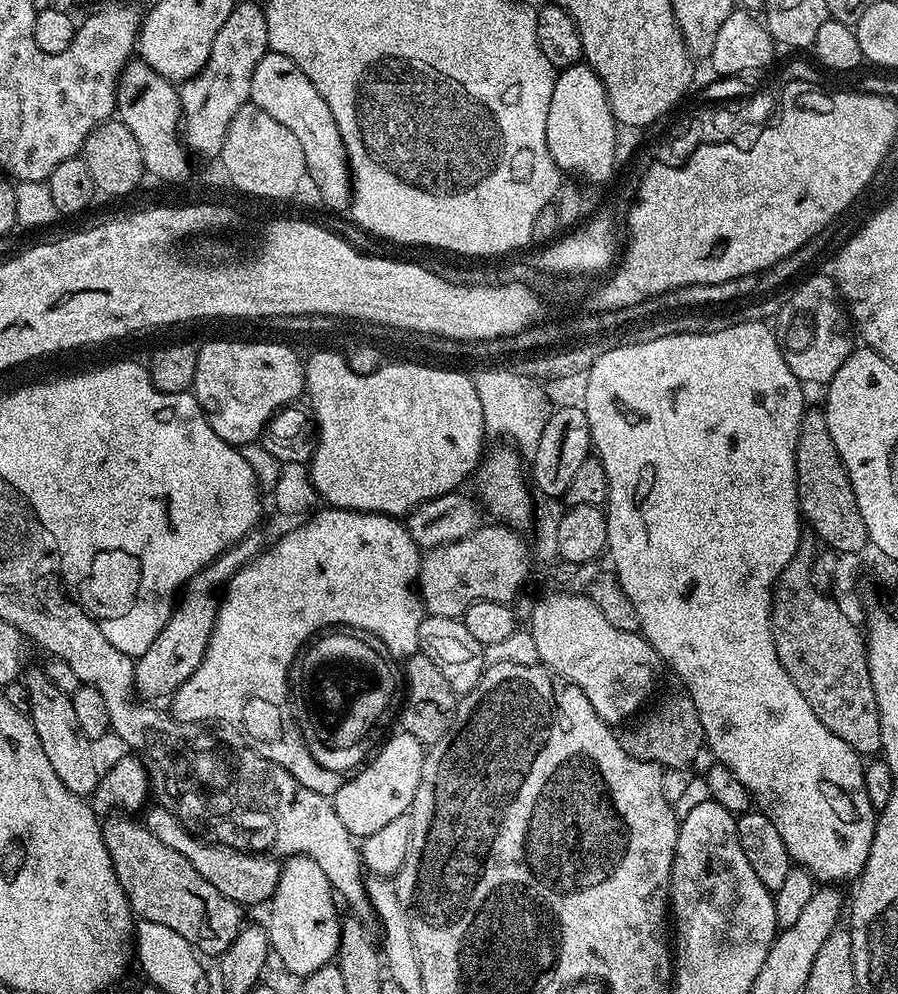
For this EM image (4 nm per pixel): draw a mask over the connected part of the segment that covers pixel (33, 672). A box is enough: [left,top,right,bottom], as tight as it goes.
[22,667,98,797]

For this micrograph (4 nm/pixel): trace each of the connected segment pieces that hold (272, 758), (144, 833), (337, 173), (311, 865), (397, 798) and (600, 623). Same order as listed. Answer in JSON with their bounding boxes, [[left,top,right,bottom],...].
[[147,506,425,853],[102,814,245,957],[251,50,352,209],[266,856,342,978],[332,730,426,838],[532,590,657,726]]

